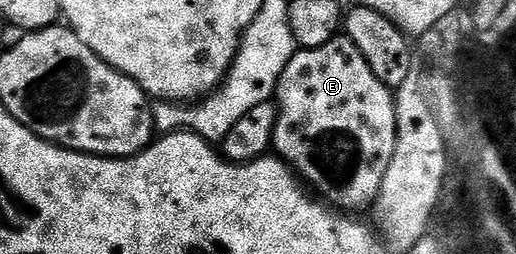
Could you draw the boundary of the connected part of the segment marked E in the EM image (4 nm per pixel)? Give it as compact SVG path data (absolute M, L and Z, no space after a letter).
M344 36L335 37L319 48L298 49L287 68L283 68L283 76L279 76L275 101L277 123L272 149L276 157L293 167L306 187L316 191L330 207L341 212L368 211L377 200L383 176L395 153L396 100L394 91L371 72L367 60L363 60L363 52Z

